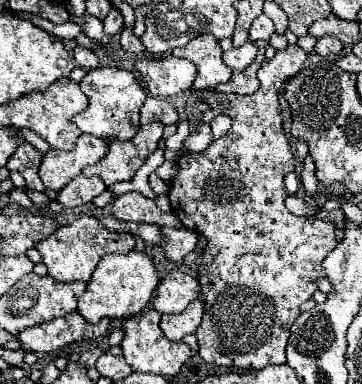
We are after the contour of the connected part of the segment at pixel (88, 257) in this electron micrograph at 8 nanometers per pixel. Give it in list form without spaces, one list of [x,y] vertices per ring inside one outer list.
[[[82,215],[70,225],[58,227],[50,237],[38,241],[34,249],[42,255],[44,265],[48,267],[48,275],[56,281],[88,281],[92,277],[92,271],[96,269],[98,261],[108,253],[120,253],[126,255],[134,249],[136,241],[130,233],[114,233],[102,227],[102,223],[96,217]]]

